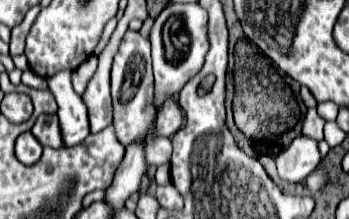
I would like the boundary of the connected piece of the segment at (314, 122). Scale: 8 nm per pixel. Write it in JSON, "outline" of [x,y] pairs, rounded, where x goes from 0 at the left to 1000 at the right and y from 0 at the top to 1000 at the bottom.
{"outline":[[[885,493],[865,557],[865,612],[903,635],[903,644],[920,644],[926,571],[931,571],[931,553],[908,525],[905,493]]]}

